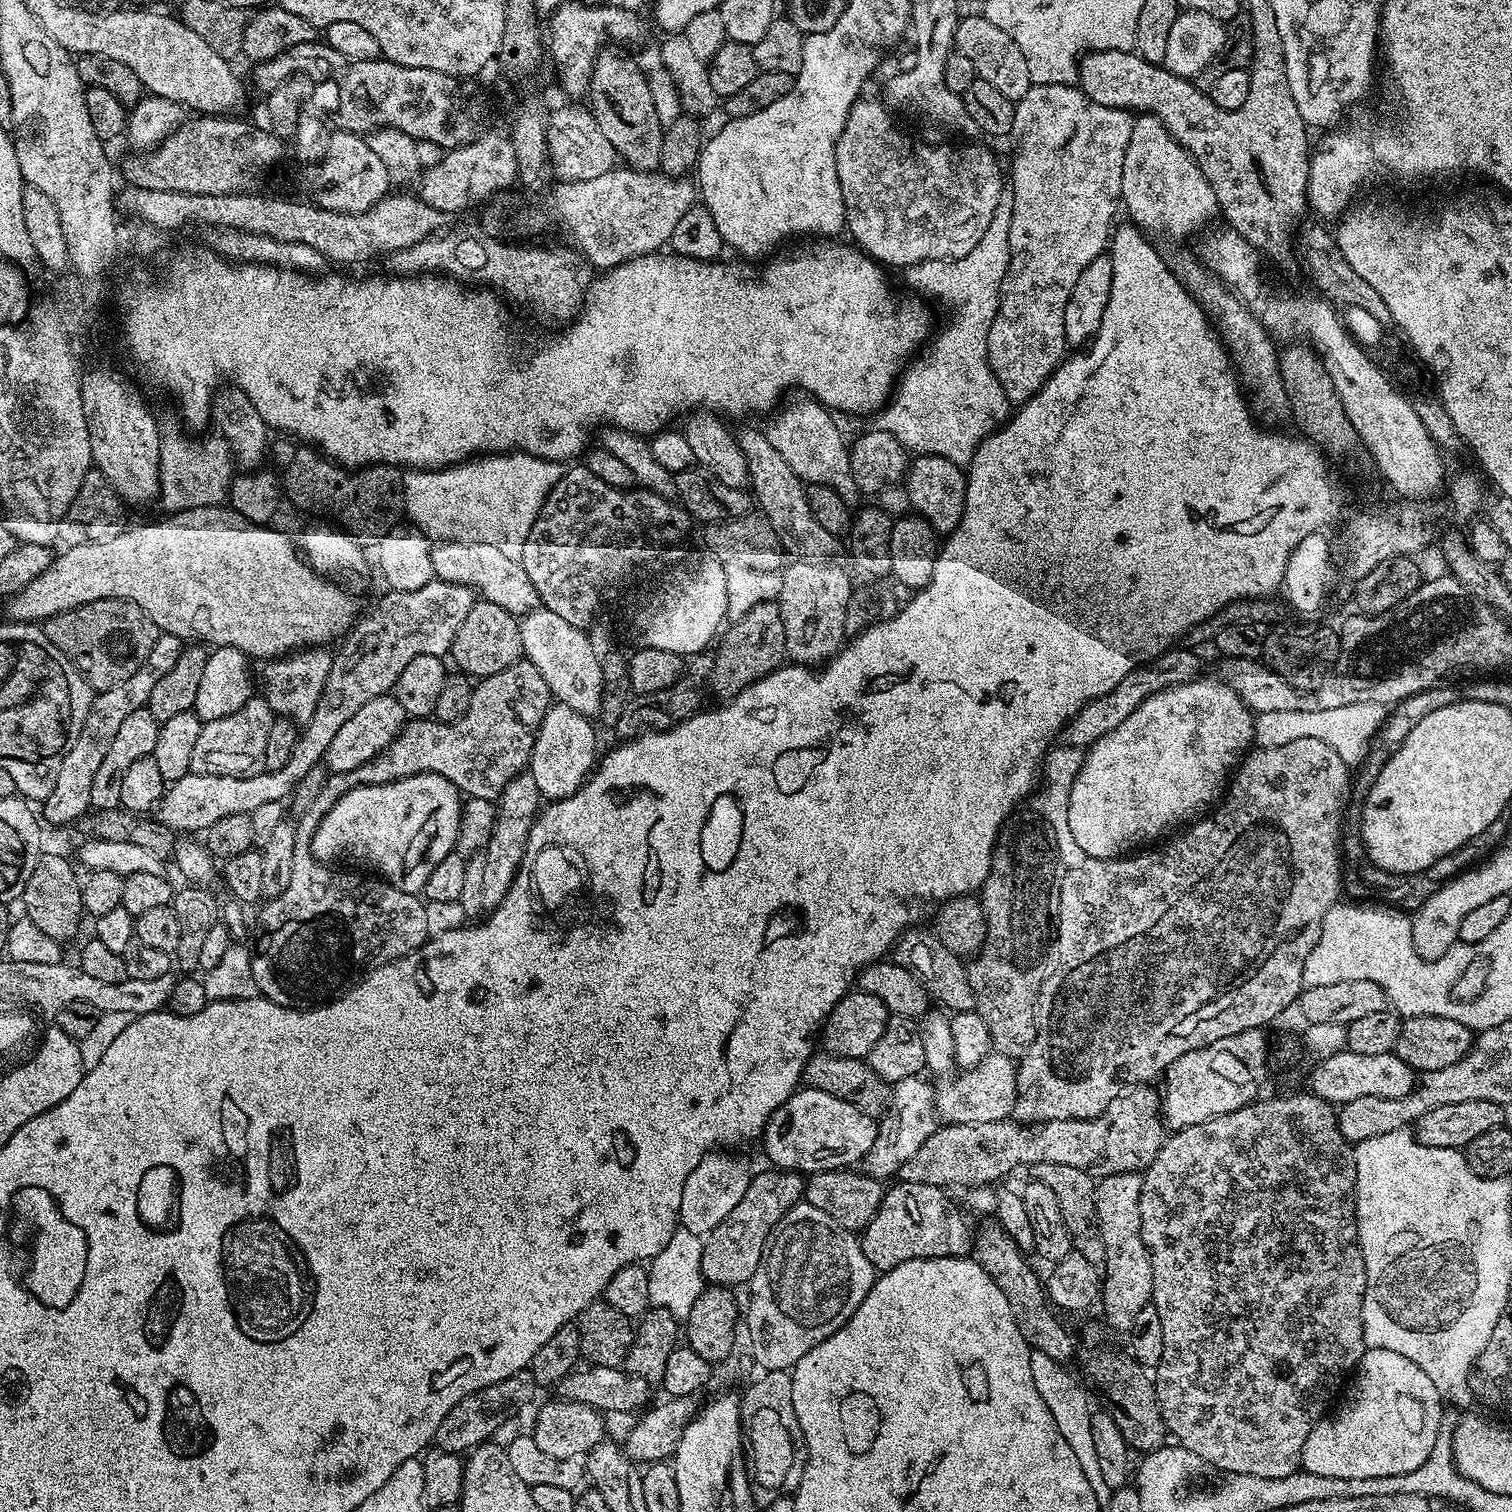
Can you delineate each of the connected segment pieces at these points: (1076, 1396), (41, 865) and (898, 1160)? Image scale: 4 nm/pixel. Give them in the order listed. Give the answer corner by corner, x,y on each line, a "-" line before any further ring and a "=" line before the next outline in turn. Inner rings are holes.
1033,1351
1030,1358
1030,1374
1034,1374
1034,1386
1038,1386
1038,1394
1042,1394
1042,1402
1046,1402
1046,1410
1054,1414
1054,1426
1058,1426
1058,1434
1066,1438
1066,1446
1074,1450
1074,1458
1078,1458
1078,1466
1082,1466
1082,1474
1086,1474
1086,1482
1090,1482
1090,1490
1102,1502
1107,1502
1113,1489
1106,1486
1102,1474
1098,1470
1098,1454
1094,1451
1094,1437
1090,1435
1090,1418
1093,1405
1088,1405
1088,1396
1084,1388
1076,1380
1071,1380
1063,1372
1061,1361
1050,1358
1050,1354
=
45,851
34,866
34,874
30,874
30,882
26,882
22,897
23,915
32,920
34,926
42,930
42,934
50,934
50,938
67,942
79,930
80,916
85,915
80,893
81,883
81,877
76,877
76,872
66,857
=
920,1076
902,1078
902,1082
891,1085
888,1106
876,1125
874,1146
870,1146
862,1161
863,1171
881,1182
887,1181
887,1176
895,1177
900,1171
902,1162
910,1162
910,1158
914,1158
922,1142
926,1142
926,1138
930,1138
930,1134
934,1134
937,1127
933,1085
931,1083
928,1085

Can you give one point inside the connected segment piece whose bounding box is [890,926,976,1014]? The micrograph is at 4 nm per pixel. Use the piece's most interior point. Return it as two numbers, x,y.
944,975

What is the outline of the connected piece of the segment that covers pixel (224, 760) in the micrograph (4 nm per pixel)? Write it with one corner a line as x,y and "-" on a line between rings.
253,694
242,710
234,710
234,714
226,714
204,724
202,734
198,734
198,743
194,745
194,754
197,758
212,756
217,769
229,768
234,776
252,776
261,771
266,754
266,734
270,734
273,719
272,707
263,695

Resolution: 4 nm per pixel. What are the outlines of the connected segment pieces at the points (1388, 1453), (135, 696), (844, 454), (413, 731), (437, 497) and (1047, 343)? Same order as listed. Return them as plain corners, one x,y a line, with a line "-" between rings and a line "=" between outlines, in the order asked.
1367,1349
1343,1396
1344,1401
1340,1405
1337,1403
1316,1423
1314,1430
1310,1430
1310,1438
1306,1438
1306,1446
1302,1446
1300,1459
1305,1471
1327,1478
1383,1478
1414,1471
1430,1457
1446,1408
1434,1382
1426,1378
1426,1370
1414,1366
1410,1358
1394,1354
1394,1350
=
163,633
154,642
154,650
150,650
150,658
126,678
126,682
118,682
118,686
110,686
105,692
96,692
92,697
92,705
86,714
86,722
82,722
82,734
70,746
70,754
62,758
62,767
58,769
58,778
54,782
54,790
42,802
43,819
52,824
75,825
76,821
89,815
92,803
90,789
94,782
94,774
98,766
102,766
102,757
110,750
110,745
122,726
122,721
134,710
145,707
150,698
150,690
154,690
154,682
159,682
178,662
184,653
185,641
179,636
=
804,399
808,400
796,400
775,413
777,416
773,418
772,425
766,428
768,441
774,450
778,450
778,454
782,454
782,458
786,458
790,470
794,470
794,474
798,474
805,485
830,486
849,506
855,505
858,489
850,470
849,441
844,441
839,426
832,421
833,413
829,409
815,399
=
527,658
515,660
506,670
498,670
498,674
490,674
483,677
473,687
472,697
470,698
470,706
466,710
466,714
462,718
451,722
441,722
435,718
412,718
405,723
403,730
394,738
394,742
390,742
387,752
379,752
374,758
370,758
370,762
366,762
362,766
358,766
349,772
334,772
329,775
328,781
322,786
322,790
318,790
318,795
314,797
312,809
304,812
295,821
296,837
294,838
294,866
290,866
290,886
286,886
286,890
282,890
282,894
271,897
267,901
268,904
260,912
260,937
256,940
256,948
254,947
254,955
252,957
252,969
254,970
254,982
256,983
257,993
263,999
274,1002
283,1008
310,1008
327,1004
328,1001
337,999
349,992
359,980
363,980
373,968
381,968
390,960
397,960
406,954
410,954
414,950
418,950
428,941
429,934
426,930
426,910
424,909
425,901
419,895
407,892
406,890
398,890
393,884
385,883
384,888
332,888
332,872
327,863
318,862
314,853
312,853
312,839
314,838
314,830
318,830
318,826
322,822
322,818
334,806
334,802
338,802
338,798
342,798
342,794
346,794
350,790
354,790
363,784
385,784
386,782
394,782
401,780
407,776
414,774
422,774
423,772
433,772
434,774
442,774
444,778
450,781
457,790
468,798
486,798
495,801
502,794
502,790
510,782
510,778
514,778
520,772
525,771
529,767
532,759
532,747
536,741
536,732
542,726
542,718
548,712
550,705
553,703
554,697
548,691
546,682
542,678
542,674
538,674
538,670
=
515,450
484,454
446,468
408,470
403,473
404,511
415,527
437,541
458,540
463,533
469,540
490,542
502,554
519,558
550,490
565,471
563,463
=
1033,84
1020,100
1015,101
1014,126
1010,133
1012,140
1012,204
1008,218
1008,272
1000,284
1000,305
996,307
996,317
990,326
988,335
988,364
998,378
1002,390
1006,394
1009,405
1023,406
1025,402
1047,382
1056,371
1060,361
1065,359
1066,341
1064,338
1064,319
1066,318
1066,302
1070,302
1070,290
1074,290
1074,282
1078,282
1082,270
1094,262
1094,258
1105,255
1114,231
1112,219
1118,212
1118,201
1122,194
1122,162
1126,162
1126,146
1130,146
1133,113
1127,108
1111,108
1098,106
1079,87
1070,84

